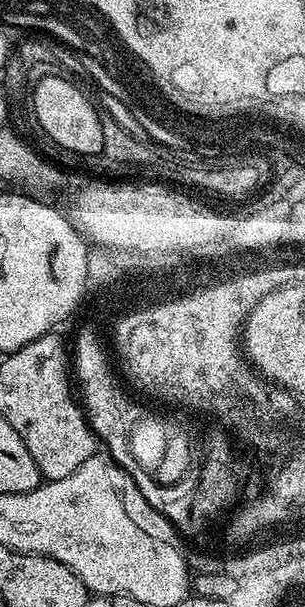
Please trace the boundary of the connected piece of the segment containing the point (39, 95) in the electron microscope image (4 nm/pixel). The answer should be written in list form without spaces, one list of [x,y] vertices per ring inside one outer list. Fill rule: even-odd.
[[[41,75],[33,90],[33,110],[36,122],[55,142],[57,149],[74,150],[74,154],[99,156],[106,148],[106,124],[100,121],[94,105],[88,101],[85,89],[74,85],[67,75]]]

